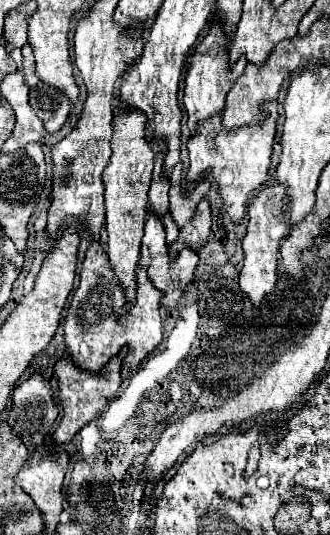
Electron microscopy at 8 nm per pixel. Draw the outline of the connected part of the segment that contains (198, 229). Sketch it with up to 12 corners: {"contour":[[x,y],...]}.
{"contour":[[205,197],[191,221],[179,229],[169,253],[197,251],[211,233],[211,209]]}

